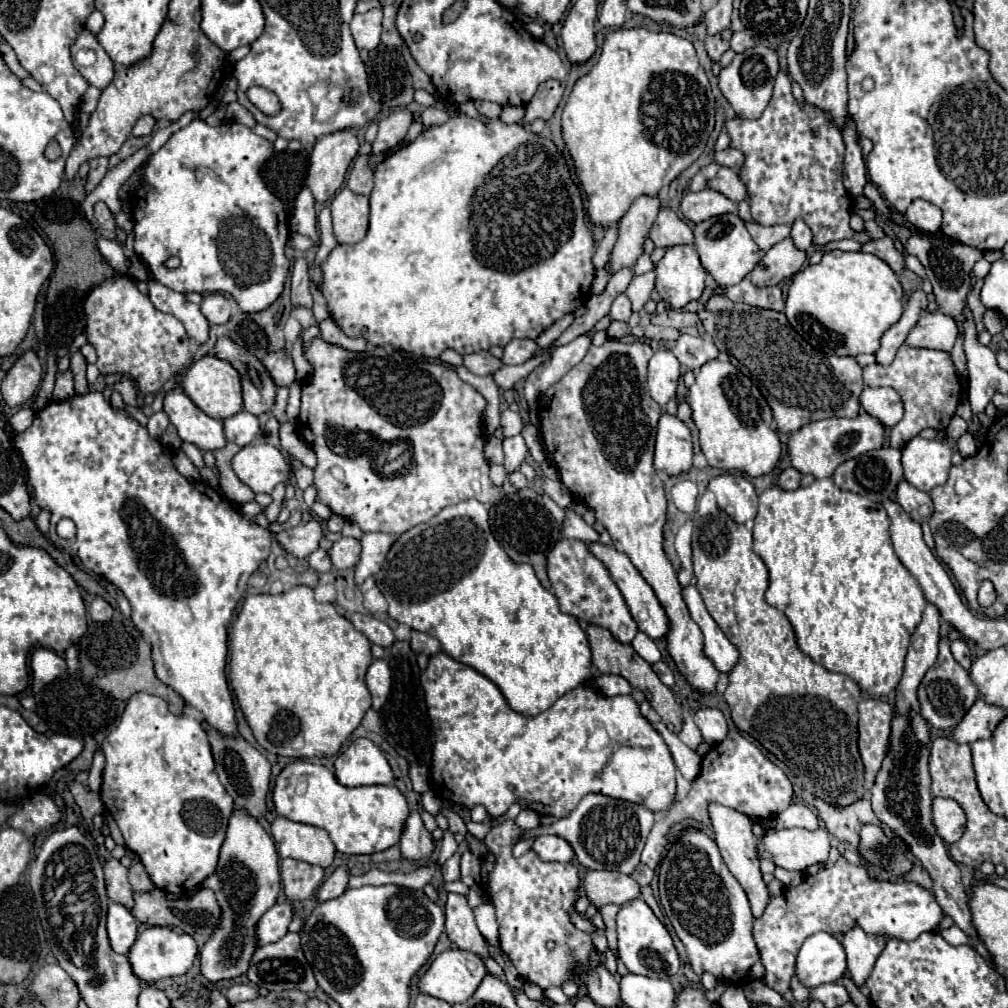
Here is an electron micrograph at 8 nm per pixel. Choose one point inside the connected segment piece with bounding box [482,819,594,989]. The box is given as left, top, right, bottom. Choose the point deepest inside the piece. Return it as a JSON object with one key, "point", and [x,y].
{"point":[533,899]}

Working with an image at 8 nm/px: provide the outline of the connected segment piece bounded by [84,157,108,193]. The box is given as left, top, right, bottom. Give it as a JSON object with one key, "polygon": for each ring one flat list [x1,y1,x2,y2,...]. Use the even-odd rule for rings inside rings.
{"polygon":[[98,157,98,159,92,159,90,161,90,173,88,173,88,179,86,179,86,193,90,193,100,181,102,177,108,173,108,159,106,157]]}

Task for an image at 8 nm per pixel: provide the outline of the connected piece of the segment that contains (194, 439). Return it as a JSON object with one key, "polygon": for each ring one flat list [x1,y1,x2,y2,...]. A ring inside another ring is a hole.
{"polygon":[[180,387,168,391,164,399,164,411,174,423,182,441,196,445,200,451,214,451,224,447,226,437,222,431,222,421,202,413]]}

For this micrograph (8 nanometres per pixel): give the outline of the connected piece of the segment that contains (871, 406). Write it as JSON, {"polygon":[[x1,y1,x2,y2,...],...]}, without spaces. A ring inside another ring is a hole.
{"polygon":[[864,387,860,403,862,401,864,401,864,411,876,415,876,419,880,419,888,429,900,423,904,417,904,403,898,391,892,387,878,387,878,389]]}

